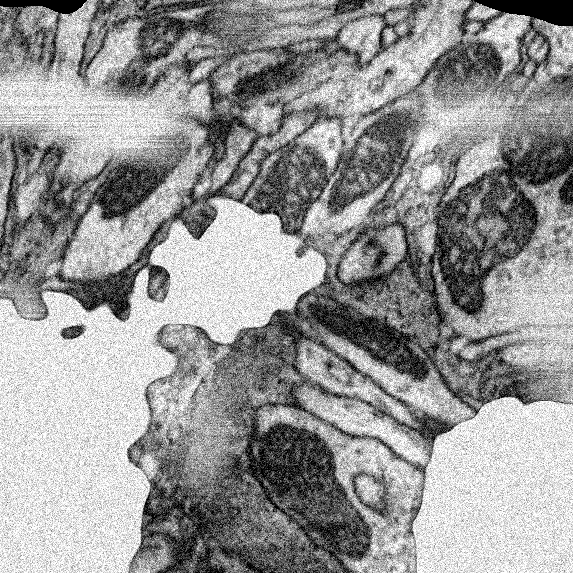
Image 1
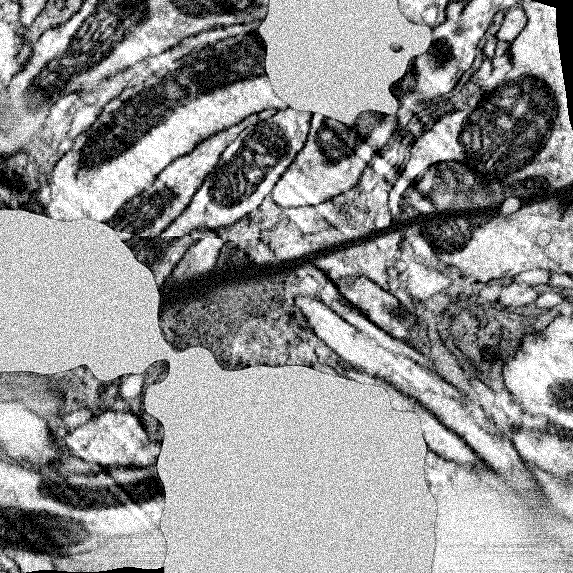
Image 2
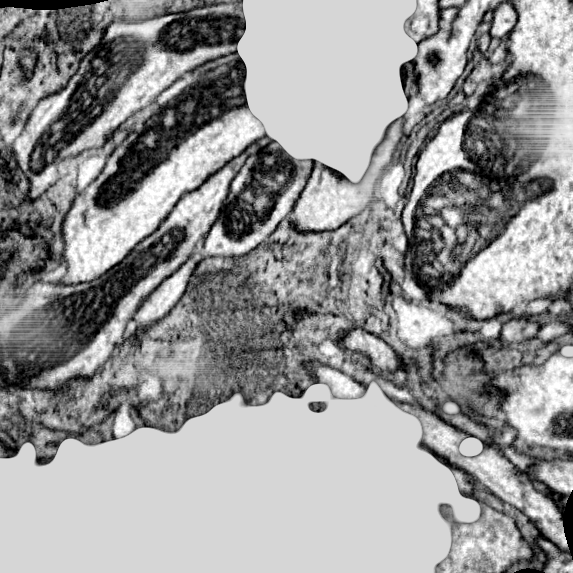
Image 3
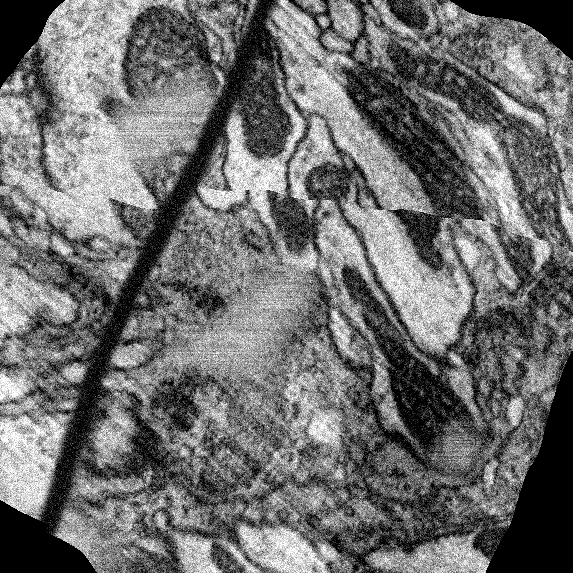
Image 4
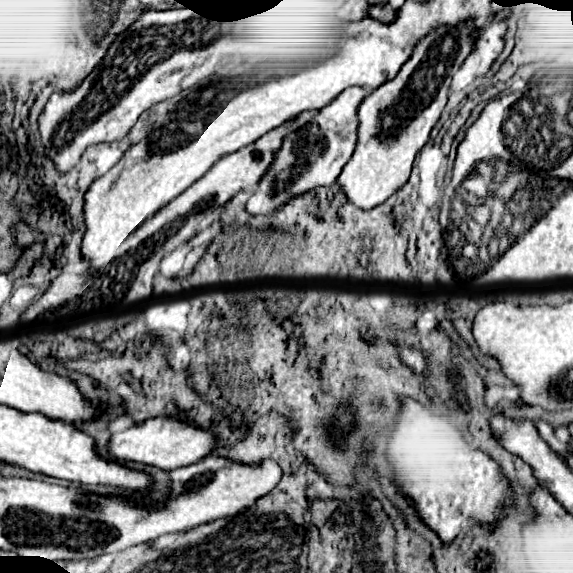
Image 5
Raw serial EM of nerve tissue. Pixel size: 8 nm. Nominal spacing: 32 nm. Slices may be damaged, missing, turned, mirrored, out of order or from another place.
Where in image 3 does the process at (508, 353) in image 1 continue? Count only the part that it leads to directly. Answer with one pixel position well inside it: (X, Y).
(514, 331)

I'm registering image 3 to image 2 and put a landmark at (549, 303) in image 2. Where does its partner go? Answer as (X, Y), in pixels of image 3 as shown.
(547, 338)

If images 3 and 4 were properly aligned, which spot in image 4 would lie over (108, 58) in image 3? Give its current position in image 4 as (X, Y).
(536, 150)

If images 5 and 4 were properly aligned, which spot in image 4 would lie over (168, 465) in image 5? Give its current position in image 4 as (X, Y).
(260, 561)

